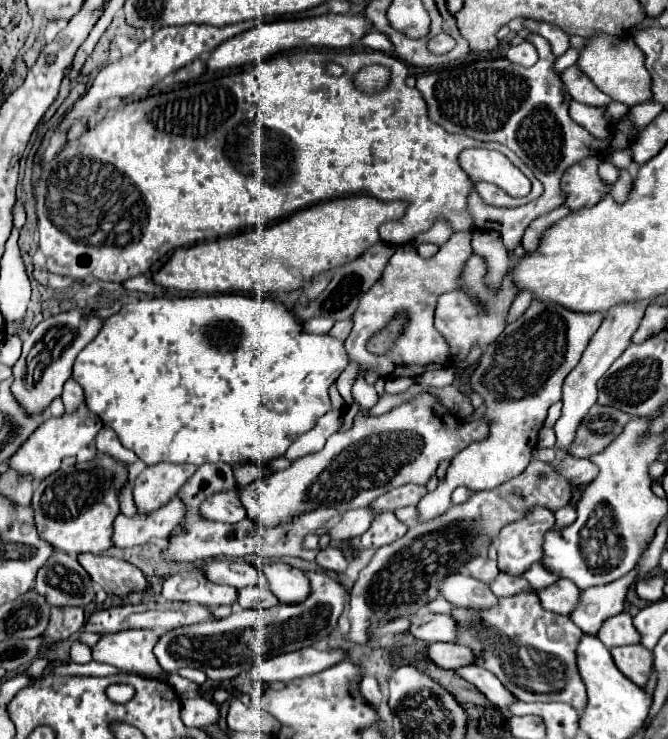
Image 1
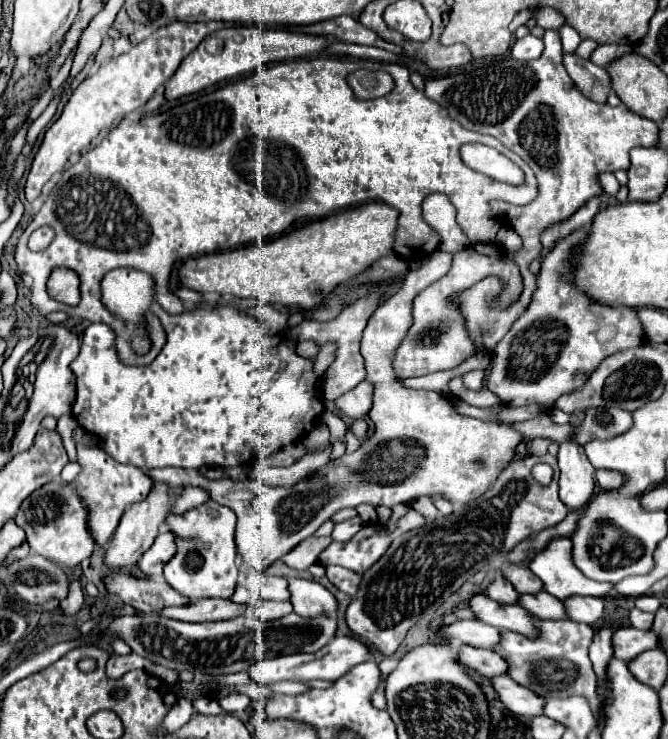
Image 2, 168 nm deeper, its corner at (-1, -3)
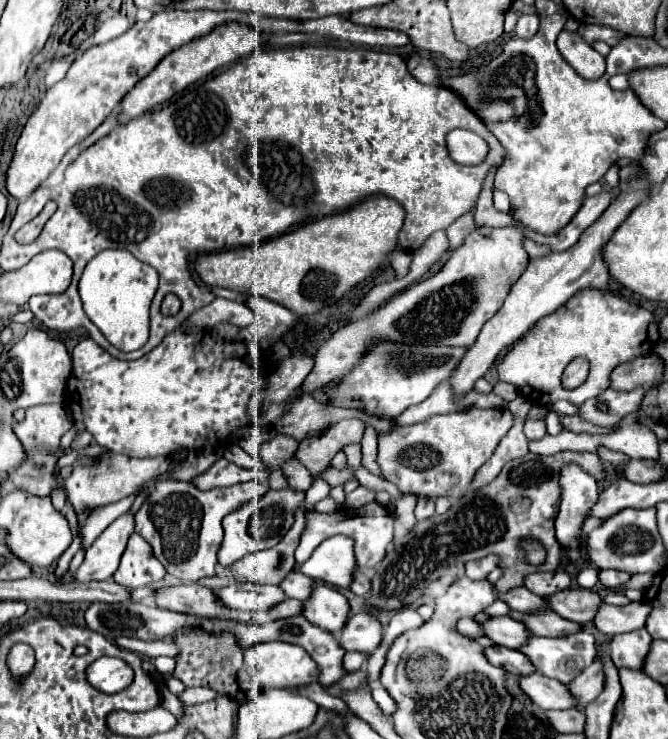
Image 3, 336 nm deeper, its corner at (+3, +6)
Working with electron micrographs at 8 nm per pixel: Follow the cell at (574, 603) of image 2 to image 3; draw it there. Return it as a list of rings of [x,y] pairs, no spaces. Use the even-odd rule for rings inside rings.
[[[629,602],[627,606],[601,606],[601,614],[595,618],[595,626],[607,634],[607,636],[617,636],[617,634],[627,634],[645,628],[645,620],[649,614],[649,606],[643,602]]]

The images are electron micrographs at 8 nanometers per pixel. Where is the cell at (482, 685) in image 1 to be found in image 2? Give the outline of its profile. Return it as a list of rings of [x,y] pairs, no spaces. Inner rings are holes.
[[[507,675],[493,677],[491,685],[497,691],[501,703],[509,707],[509,711],[513,711],[515,715],[525,715],[525,717],[543,715],[541,707],[545,705],[545,701],[539,695],[533,695],[533,691],[529,691],[527,687],[513,683],[513,679],[509,679]]]

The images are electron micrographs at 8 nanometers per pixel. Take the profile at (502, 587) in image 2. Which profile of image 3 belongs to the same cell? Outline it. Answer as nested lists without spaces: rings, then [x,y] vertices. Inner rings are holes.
[[[527,588],[509,590],[509,594],[505,594],[505,598],[501,598],[501,600],[507,602],[511,610],[517,610],[517,612],[523,612],[523,614],[531,614],[531,612],[539,612],[539,610],[547,610],[549,608],[547,598],[535,596]]]

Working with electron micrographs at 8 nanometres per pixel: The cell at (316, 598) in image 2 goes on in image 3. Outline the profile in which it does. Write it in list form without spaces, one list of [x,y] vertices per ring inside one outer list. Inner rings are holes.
[[[319,584],[315,586],[311,598],[305,600],[303,616],[321,630],[329,630],[331,634],[339,634],[349,620],[349,602],[335,588]]]

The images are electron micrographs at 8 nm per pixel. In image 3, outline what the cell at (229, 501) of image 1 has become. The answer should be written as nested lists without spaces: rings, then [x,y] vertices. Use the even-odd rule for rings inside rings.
[[[161,480],[135,512],[135,532],[151,544],[153,556],[165,566],[165,570],[181,582],[195,582],[205,576],[215,576],[217,546],[221,546],[223,534],[223,516],[239,510],[245,502],[263,498],[267,492],[269,486],[261,484],[259,480],[205,492],[195,488],[191,482]],[[145,530],[153,530],[153,536],[143,534]]]

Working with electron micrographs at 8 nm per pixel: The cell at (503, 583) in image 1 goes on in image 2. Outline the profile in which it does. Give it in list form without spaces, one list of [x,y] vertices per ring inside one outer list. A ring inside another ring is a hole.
[[[545,591],[535,595],[519,595],[517,605],[525,607],[533,615],[541,615],[541,619],[567,619],[563,603]]]

